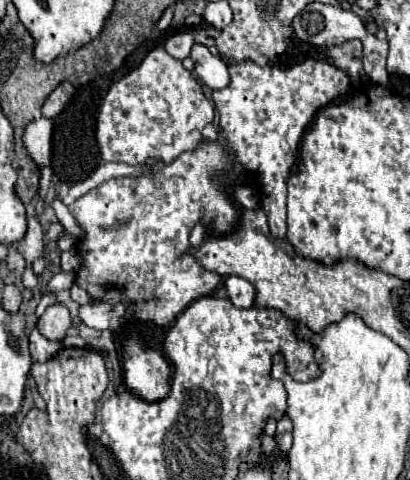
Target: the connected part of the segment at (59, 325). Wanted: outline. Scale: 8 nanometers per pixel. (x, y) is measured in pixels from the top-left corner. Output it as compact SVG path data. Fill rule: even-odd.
M53 304L49 306L43 316L37 322L39 332L47 338L47 340L63 340L67 330L71 326L71 316L67 306L63 304Z

